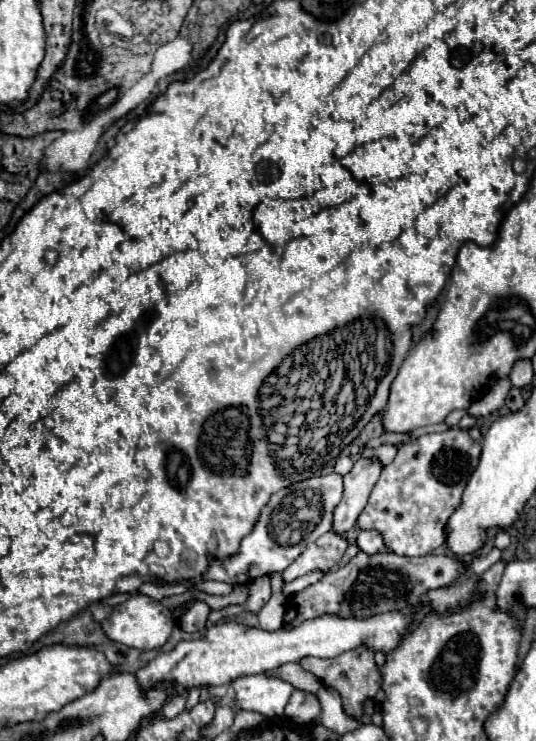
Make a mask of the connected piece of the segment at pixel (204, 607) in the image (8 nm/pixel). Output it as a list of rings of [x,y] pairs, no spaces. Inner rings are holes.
[[[195,601],[191,605],[191,609],[181,617],[181,629],[187,631],[187,633],[197,633],[197,631],[205,631],[205,623],[207,623],[207,617],[209,617],[211,609],[207,603],[203,601]]]

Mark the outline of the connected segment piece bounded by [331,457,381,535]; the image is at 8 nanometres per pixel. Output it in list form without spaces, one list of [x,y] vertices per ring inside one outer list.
[[[357,459],[353,469],[345,475],[345,489],[339,505],[333,513],[333,533],[345,535],[355,527],[359,513],[367,505],[373,485],[377,483],[381,473],[381,465],[371,459]]]

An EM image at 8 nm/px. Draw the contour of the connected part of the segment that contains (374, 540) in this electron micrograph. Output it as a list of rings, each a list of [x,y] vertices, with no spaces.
[[[359,531],[355,545],[363,551],[363,553],[379,553],[385,545],[383,545],[383,537],[377,531]]]

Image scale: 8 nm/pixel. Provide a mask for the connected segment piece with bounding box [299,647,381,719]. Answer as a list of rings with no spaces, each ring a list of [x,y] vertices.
[[[359,647],[353,651],[347,651],[335,659],[317,659],[317,657],[305,657],[299,661],[301,667],[309,673],[313,673],[323,685],[329,685],[341,693],[343,709],[347,715],[359,719],[363,715],[363,703],[373,699],[375,693],[381,689],[381,673],[373,659],[373,651]]]

